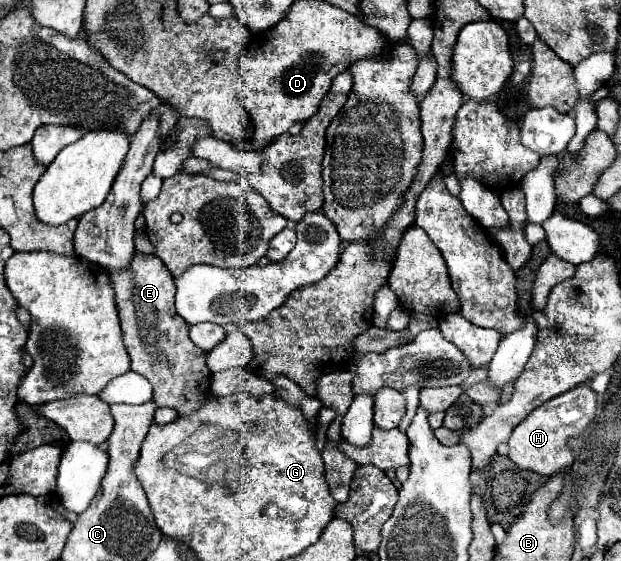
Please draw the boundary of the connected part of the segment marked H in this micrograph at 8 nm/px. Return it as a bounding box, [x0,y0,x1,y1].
[508,384,596,476]

